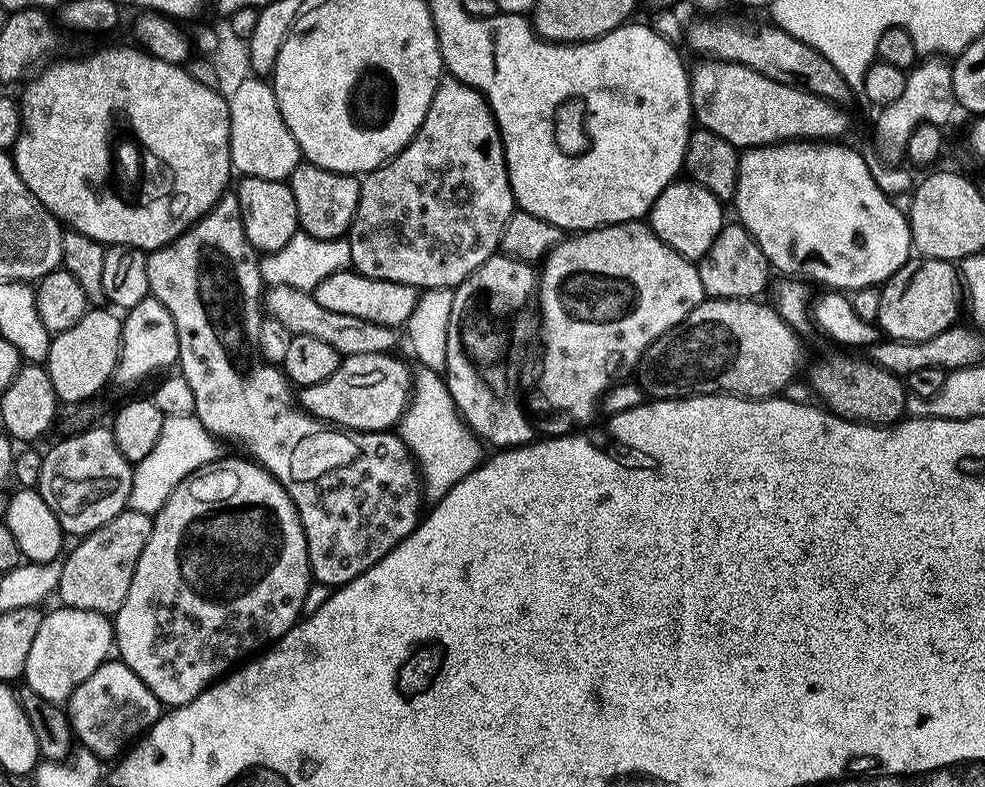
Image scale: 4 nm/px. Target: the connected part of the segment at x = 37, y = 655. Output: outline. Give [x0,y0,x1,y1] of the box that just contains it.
[24,608,115,705]

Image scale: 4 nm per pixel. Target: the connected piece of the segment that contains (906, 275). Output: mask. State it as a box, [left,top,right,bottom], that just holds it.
[878,258,962,344]

